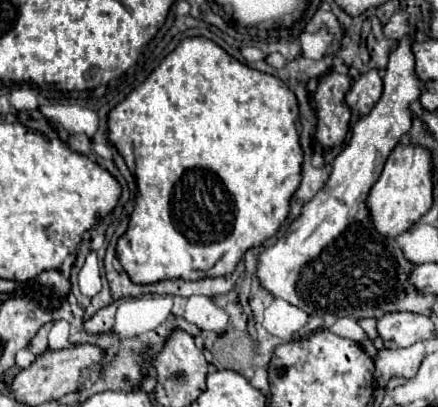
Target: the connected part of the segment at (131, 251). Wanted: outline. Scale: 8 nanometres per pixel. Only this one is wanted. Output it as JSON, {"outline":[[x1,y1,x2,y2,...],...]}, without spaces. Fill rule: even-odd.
{"outline":[[185,37,139,87,135,87,121,103,117,103,107,115,109,141,111,145,117,147,119,155,125,159,127,167,137,179,135,209,129,217,127,231,117,241,117,259,123,265,123,269,129,273,131,281,147,285,165,279,197,281,201,277,225,275,235,269,235,265,241,261,243,253,249,247,261,245,265,239,273,237,289,213,289,199,293,195,293,189,297,189,297,185,301,183,303,151,299,147,299,135,295,129,297,117,299,117,297,99,279,77,243,65,207,37]]}

